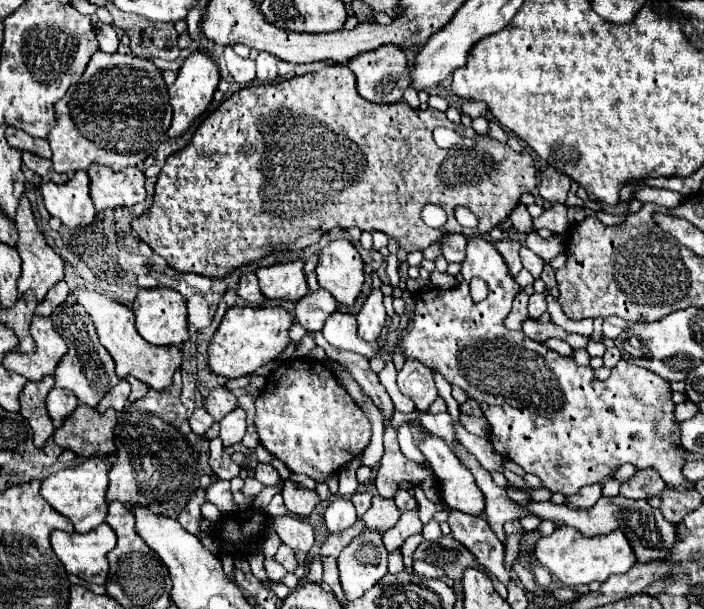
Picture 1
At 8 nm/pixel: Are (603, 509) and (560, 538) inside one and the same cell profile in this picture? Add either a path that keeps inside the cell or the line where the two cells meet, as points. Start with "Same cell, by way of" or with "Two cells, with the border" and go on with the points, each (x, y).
Two cells, with the border (557, 527), (575, 528), (582, 536), (587, 537), (609, 534), (618, 529), (628, 539), (636, 555), (637, 562)

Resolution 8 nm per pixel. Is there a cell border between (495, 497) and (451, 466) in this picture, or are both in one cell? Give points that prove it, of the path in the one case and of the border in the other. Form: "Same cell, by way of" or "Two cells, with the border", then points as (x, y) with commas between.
Two cells, with the border (455, 454), (464, 463), (464, 466), (470, 469), (470, 472), (474, 475), (476, 484), (479, 485), (480, 490), (484, 493), (485, 511)

